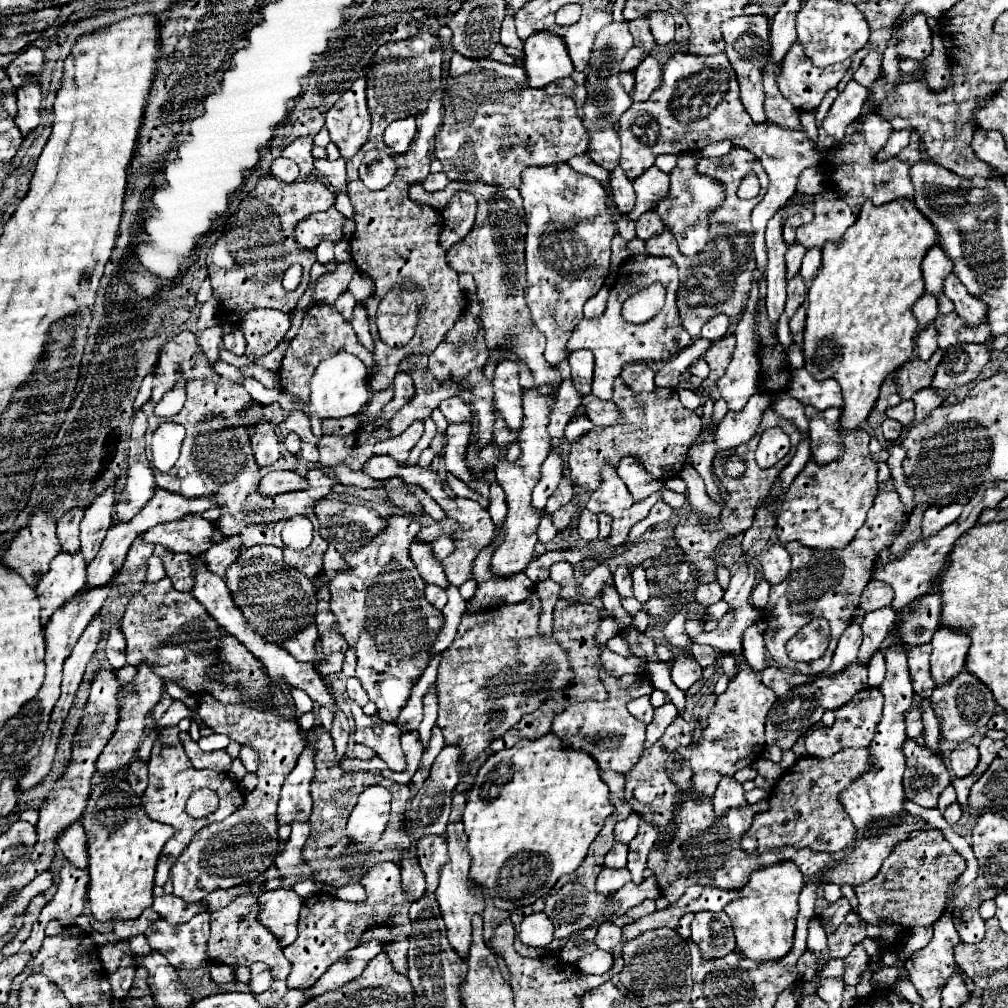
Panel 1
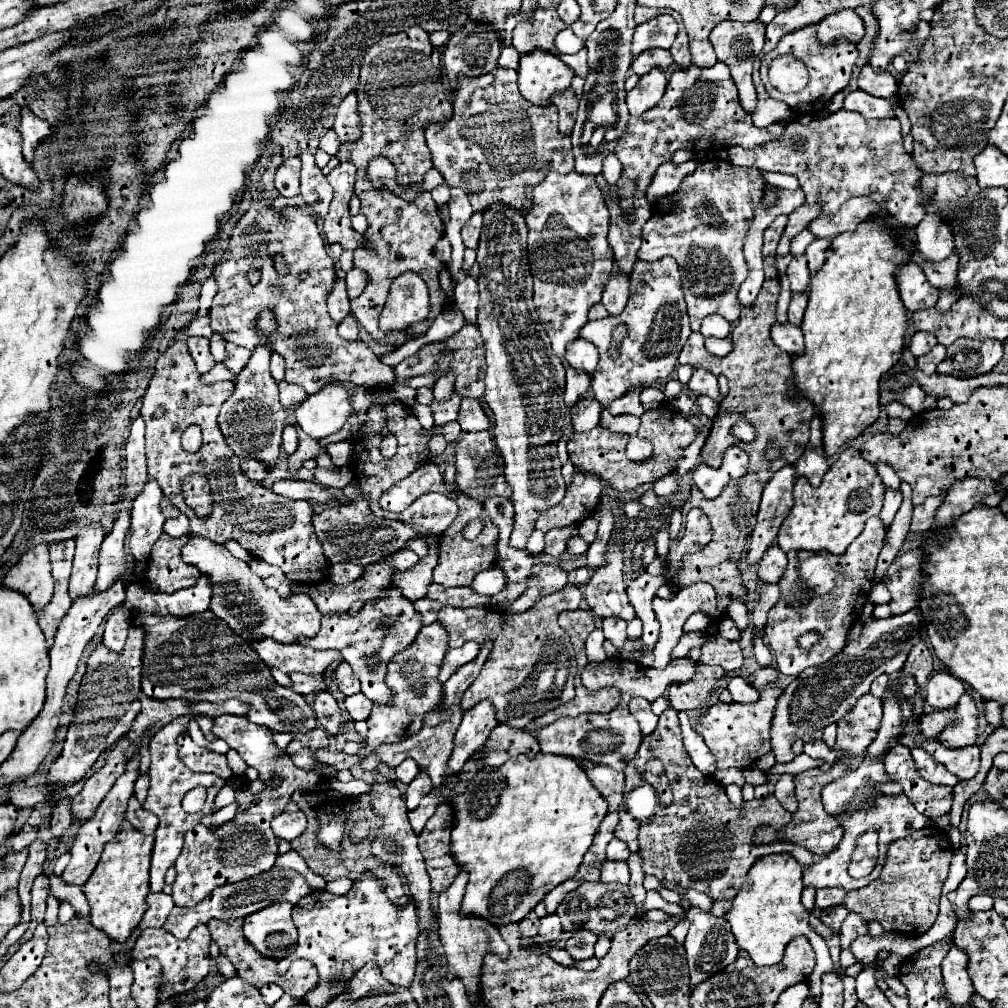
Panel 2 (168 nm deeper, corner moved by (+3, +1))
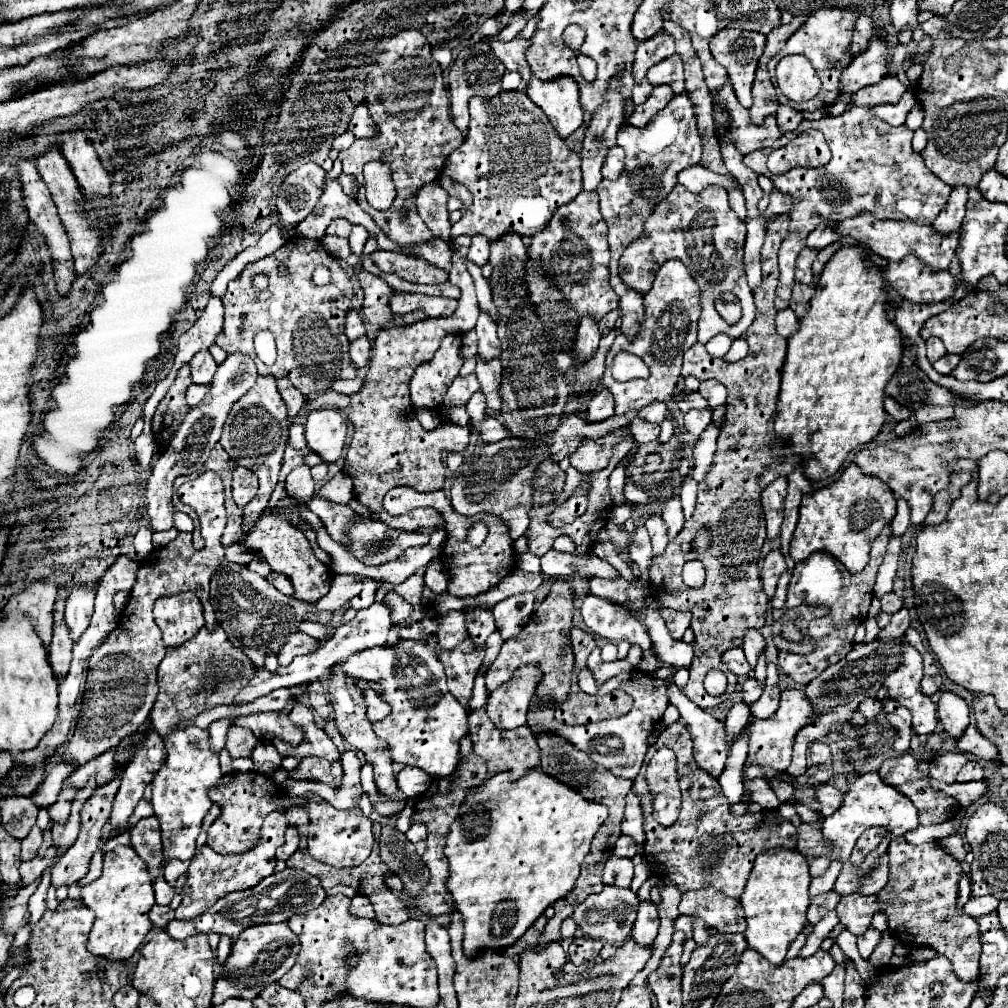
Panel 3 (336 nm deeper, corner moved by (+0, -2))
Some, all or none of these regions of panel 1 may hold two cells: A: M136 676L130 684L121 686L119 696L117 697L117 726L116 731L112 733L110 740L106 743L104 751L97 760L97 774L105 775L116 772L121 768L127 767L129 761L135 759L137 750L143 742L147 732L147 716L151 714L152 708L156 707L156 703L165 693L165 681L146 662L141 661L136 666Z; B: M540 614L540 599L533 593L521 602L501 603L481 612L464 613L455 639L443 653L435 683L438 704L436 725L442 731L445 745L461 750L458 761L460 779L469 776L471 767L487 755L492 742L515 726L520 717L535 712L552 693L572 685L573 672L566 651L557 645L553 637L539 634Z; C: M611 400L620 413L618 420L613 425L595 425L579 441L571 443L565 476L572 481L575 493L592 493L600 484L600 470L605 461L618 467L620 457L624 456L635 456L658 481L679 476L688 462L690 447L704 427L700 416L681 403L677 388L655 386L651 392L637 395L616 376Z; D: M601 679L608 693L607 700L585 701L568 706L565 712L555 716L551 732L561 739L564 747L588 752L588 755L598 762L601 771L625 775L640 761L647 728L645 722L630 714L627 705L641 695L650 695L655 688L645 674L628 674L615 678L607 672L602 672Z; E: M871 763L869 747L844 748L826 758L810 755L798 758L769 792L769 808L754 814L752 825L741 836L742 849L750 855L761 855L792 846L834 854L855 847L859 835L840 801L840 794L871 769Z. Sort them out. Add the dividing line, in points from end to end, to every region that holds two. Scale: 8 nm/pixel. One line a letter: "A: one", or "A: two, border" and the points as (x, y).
A: one
B: one
C: one
D: one
E: one

